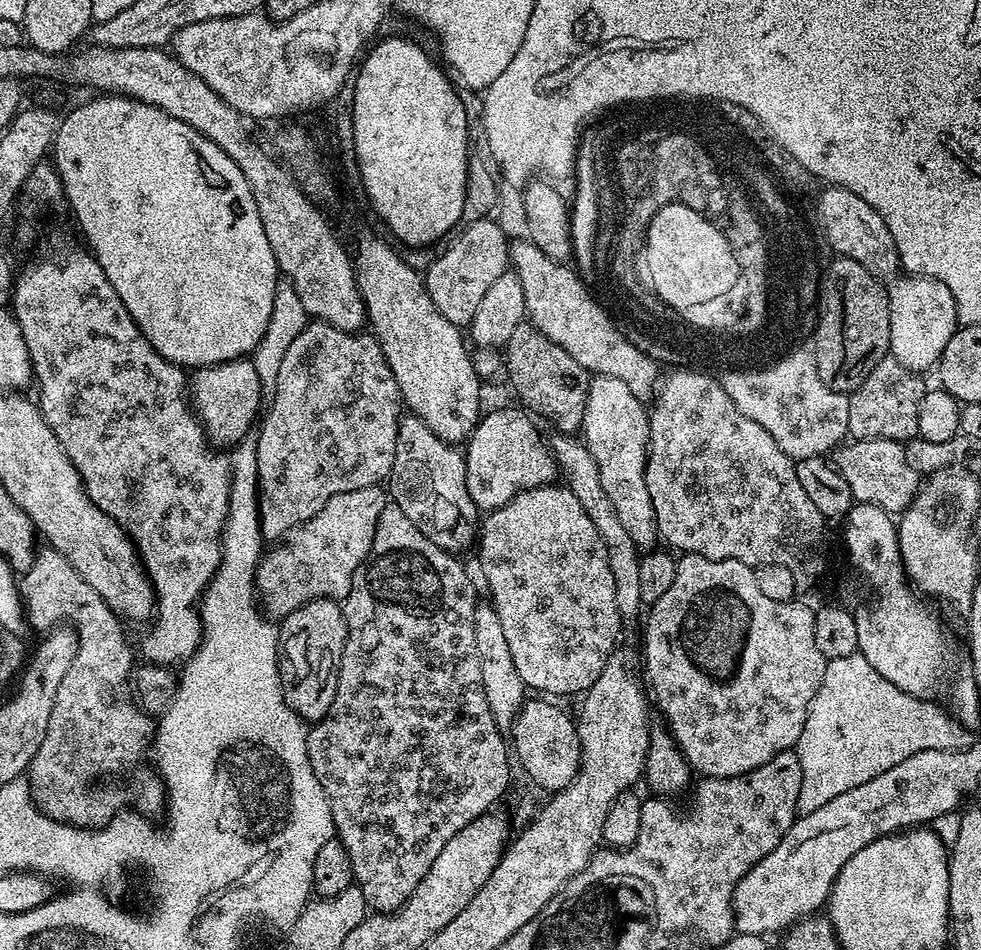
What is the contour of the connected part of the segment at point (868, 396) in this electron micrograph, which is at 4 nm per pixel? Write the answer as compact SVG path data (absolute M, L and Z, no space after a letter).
M891 356L881 359L863 380L863 385L849 395L849 437L855 440L899 440L907 442L917 437L918 406L926 391L926 384L917 373L904 368Z

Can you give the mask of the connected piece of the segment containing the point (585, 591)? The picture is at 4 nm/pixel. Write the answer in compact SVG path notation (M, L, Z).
M553 482L517 492L509 504L495 508L483 519L484 528L482 524L478 532L478 568L486 574L486 582L490 582L490 603L498 614L498 622L502 622L522 682L552 698L587 692L616 651L622 623L608 551L594 522L590 522L590 514L586 514L582 502L569 488Z

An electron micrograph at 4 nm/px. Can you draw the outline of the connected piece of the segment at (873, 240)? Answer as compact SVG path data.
M825 187L816 201L816 212L820 218L823 239L828 239L826 244L829 249L842 250L846 256L866 266L870 274L884 282L888 282L895 272L901 271L900 255L886 222L875 210L864 208L862 198L854 194L851 188Z

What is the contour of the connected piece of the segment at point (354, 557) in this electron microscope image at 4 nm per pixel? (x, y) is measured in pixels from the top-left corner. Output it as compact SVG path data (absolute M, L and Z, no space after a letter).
M373 486L334 494L309 520L295 525L277 548L270 549L261 560L259 557L255 565L256 595L269 617L283 618L318 598L343 601L360 563L368 556L376 522L386 503L380 490Z

